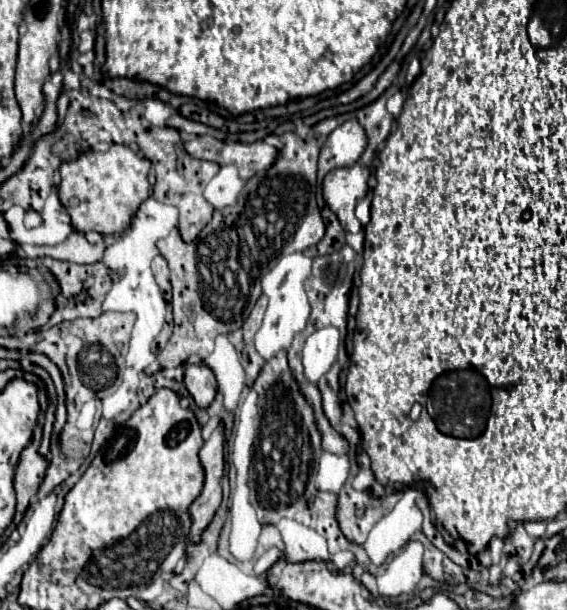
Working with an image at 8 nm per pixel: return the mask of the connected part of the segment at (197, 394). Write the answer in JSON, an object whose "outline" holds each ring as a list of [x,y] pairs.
{"outline":[[[185,362],[185,386],[197,406],[207,408],[217,392],[217,382],[213,370],[203,362]]]}

